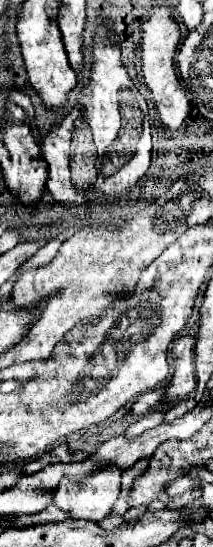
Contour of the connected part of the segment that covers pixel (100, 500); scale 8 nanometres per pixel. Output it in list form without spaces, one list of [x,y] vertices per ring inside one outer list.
[[[102,468],[96,474],[92,474],[88,480],[84,480],[82,484],[74,484],[70,480],[62,480],[60,488],[54,494],[54,504],[68,514],[70,520],[104,520],[110,512],[112,506],[120,494],[120,478],[122,472],[118,468]]]

